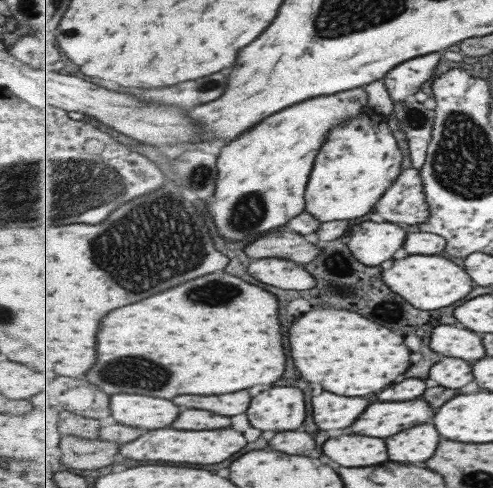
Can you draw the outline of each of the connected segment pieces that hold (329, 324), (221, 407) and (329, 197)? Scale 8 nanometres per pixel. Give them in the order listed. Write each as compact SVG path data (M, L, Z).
M351 310L307 312L291 328L291 352L303 378L311 382L319 382L325 390L339 392L341 396L365 396L371 392L379 392L405 374L405 364L407 364L407 370L411 368L411 350L405 344L403 336Z
M249 390L243 392L233 392L227 396L177 396L175 404L187 406L187 408L199 408L199 410L211 410L219 412L223 416L237 416L247 412L251 404L251 394Z
M367 107L330 131L306 188L307 212L323 223L361 218L386 196L404 171L405 160L403 150L387 124L388 120L386 114Z

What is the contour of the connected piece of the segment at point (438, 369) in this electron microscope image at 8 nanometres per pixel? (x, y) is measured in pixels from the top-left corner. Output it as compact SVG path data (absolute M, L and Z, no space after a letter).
M445 357L431 368L431 378L439 382L439 386L460 389L475 380L473 363L455 357Z

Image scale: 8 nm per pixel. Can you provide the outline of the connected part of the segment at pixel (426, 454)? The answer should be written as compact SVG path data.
M423 424L419 428L411 428L401 432L399 436L391 436L387 440L389 456L393 462L427 462L441 442L441 434L435 424Z

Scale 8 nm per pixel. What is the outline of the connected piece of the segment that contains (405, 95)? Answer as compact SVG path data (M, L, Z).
M444 51L431 53L413 60L407 60L407 63L396 67L384 79L392 100L410 100L414 94L420 91L421 86L430 83L431 78L435 76L433 71L437 70L444 54Z

